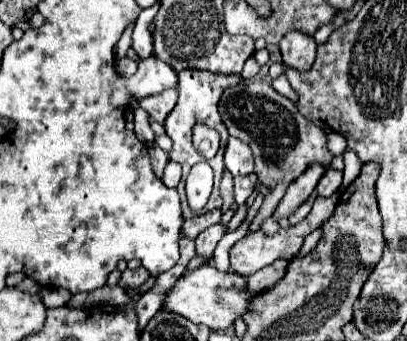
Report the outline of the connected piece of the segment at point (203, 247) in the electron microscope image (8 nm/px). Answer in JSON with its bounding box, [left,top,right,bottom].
[195,224,225,260]

